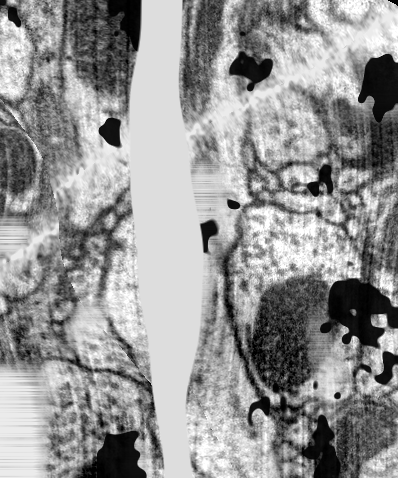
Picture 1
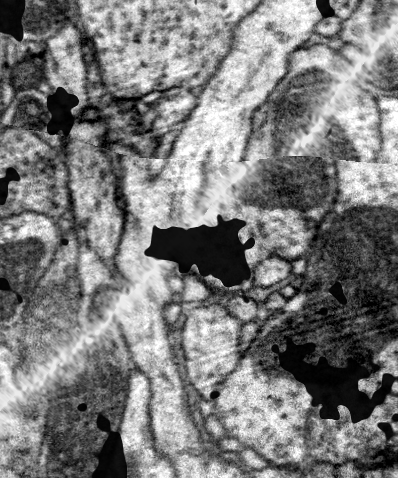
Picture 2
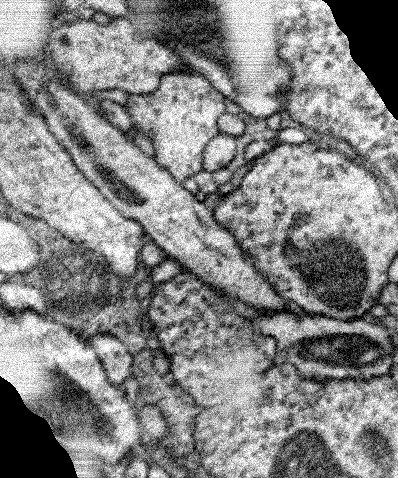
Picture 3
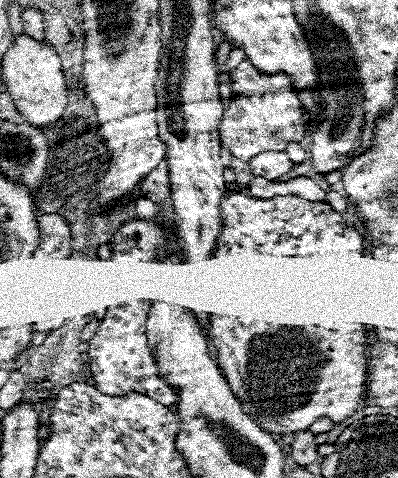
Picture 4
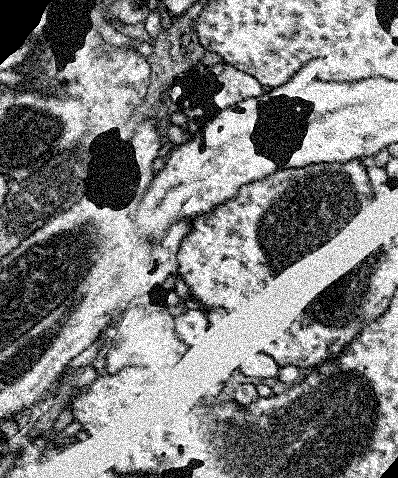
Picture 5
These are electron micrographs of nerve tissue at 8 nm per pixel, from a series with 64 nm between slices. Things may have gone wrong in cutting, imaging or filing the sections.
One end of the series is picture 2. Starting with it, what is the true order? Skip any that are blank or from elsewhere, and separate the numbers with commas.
2, 5, 1, 4, 3

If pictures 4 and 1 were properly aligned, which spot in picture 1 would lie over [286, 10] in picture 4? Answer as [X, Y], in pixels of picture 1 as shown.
[315, 42]

